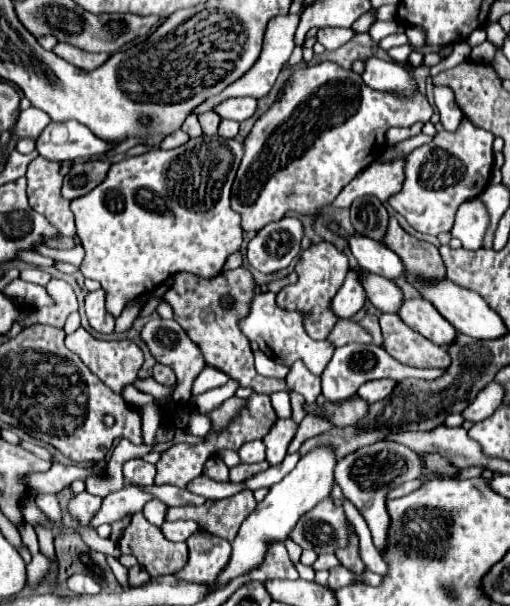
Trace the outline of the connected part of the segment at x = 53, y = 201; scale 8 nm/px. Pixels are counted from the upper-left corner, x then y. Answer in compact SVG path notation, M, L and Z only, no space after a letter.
M37 156L25 174L27 180L26 193L28 201L31 202L33 210L43 214L55 228L59 228L59 232L63 236L75 236L75 222L73 222L73 214L69 210L69 202L61 196L61 184L63 184L63 176L59 174L59 164L45 160L41 156Z

